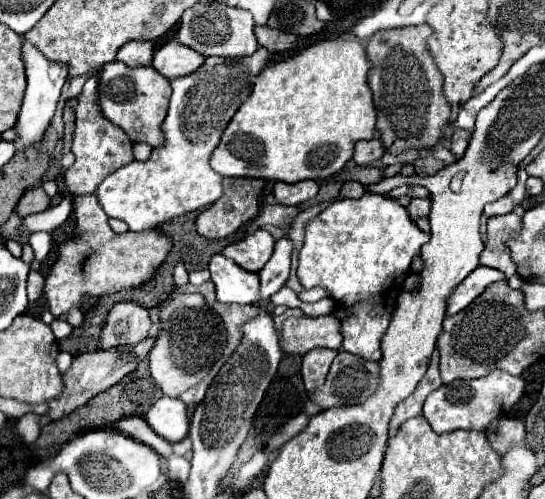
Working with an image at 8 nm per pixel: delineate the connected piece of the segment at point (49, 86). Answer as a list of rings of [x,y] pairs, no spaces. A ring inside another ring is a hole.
[[[26,36],[22,38],[22,60],[24,60],[24,68],[26,68],[26,78],[28,78],[28,86],[26,86],[26,96],[22,102],[22,110],[16,122],[16,130],[18,130],[18,140],[22,146],[30,146],[30,144],[38,144],[42,140],[44,130],[50,126],[50,120],[54,116],[58,98],[60,98],[60,90],[68,78],[64,64],[54,64],[52,60],[48,60],[40,50],[36,50],[36,46],[28,44]]]

